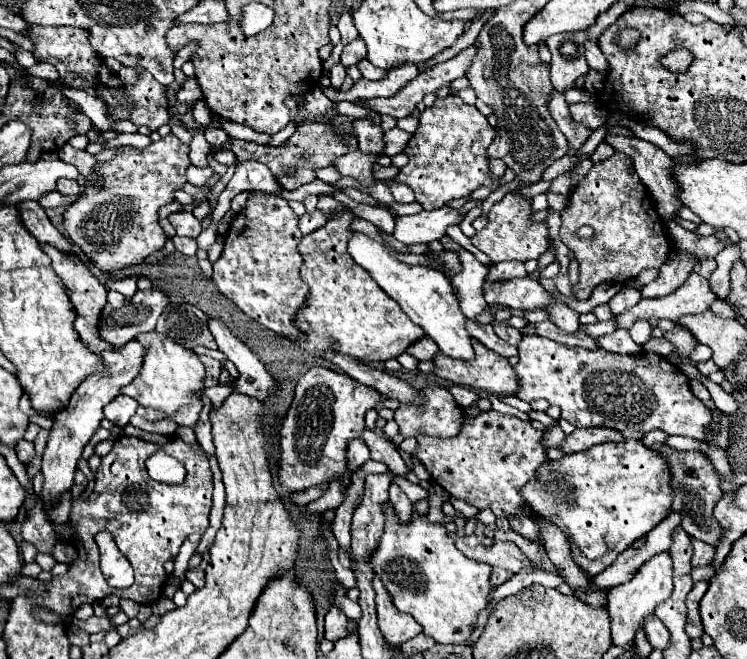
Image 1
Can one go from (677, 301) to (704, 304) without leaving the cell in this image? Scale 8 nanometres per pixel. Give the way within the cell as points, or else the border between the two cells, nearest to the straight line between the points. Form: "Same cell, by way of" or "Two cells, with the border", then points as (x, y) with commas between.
Same cell, by way of (690, 295)

